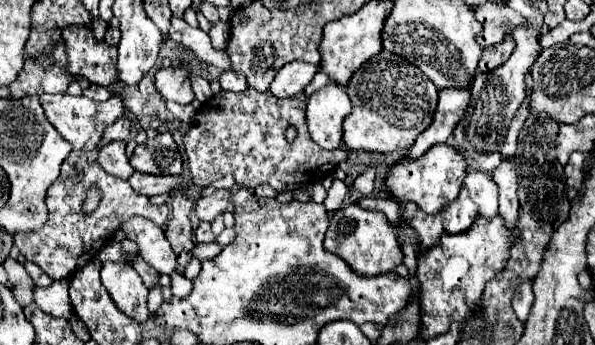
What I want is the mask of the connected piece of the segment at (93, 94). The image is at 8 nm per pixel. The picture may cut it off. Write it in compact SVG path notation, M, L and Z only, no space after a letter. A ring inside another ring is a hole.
M91 85L91 87L87 87L87 89L83 91L83 95L91 97L91 99L95 99L95 101L105 101L105 99L109 99L109 97L111 97L111 91L109 91L109 87Z

